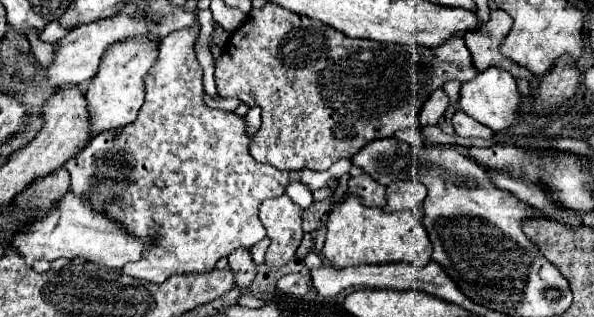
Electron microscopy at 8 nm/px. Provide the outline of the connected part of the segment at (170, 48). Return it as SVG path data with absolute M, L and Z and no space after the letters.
M195 19L191 27L169 33L161 41L161 53L151 77L147 77L147 95L137 119L121 129L103 131L95 135L87 147L65 167L71 173L71 193L87 199L95 209L103 209L103 215L117 219L127 227L131 235L147 241L143 257L127 263L119 269L121 275L129 275L147 283L163 283L175 273L205 273L215 267L215 261L227 257L235 249L251 249L259 243L267 231L257 217L263 199L283 195L287 185L301 181L311 191L327 185L331 177L341 177L353 165L351 159L339 159L327 171L279 171L273 165L255 161L249 153L253 135L247 133L245 117L235 111L211 109L203 101L203 69L195 57L195 41L201 25Z

